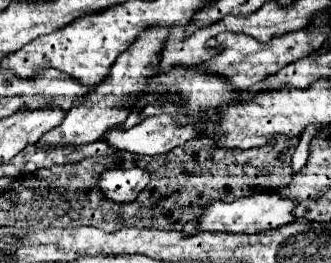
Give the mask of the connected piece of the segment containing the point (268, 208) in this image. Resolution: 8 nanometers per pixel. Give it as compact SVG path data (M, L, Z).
M255 193L249 197L235 199L231 203L225 201L213 201L205 207L201 207L201 213L197 217L197 229L199 231L223 231L223 233L263 233L269 229L283 227L291 223L295 217L291 215L293 201L285 201L283 197L277 197L277 193Z

